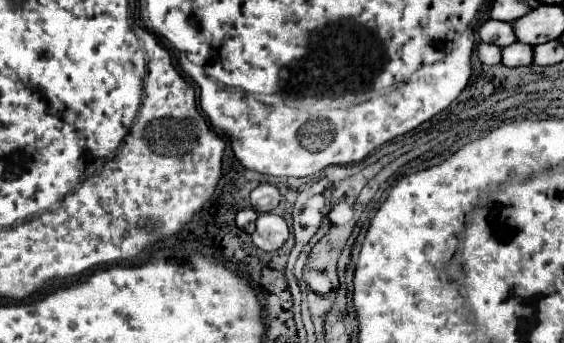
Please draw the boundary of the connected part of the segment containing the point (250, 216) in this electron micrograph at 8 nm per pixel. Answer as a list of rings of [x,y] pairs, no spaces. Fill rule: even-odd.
[[[243,209],[237,213],[235,217],[235,223],[239,229],[247,231],[247,233],[253,233],[253,227],[255,227],[255,219],[257,219],[257,213],[253,209]]]

